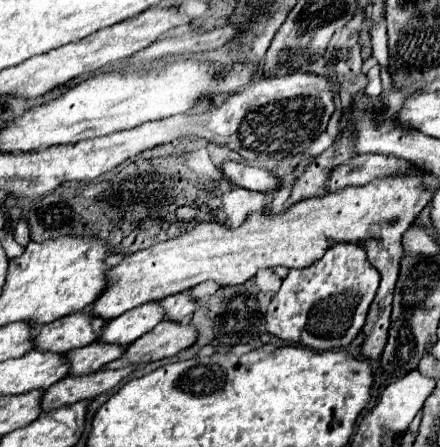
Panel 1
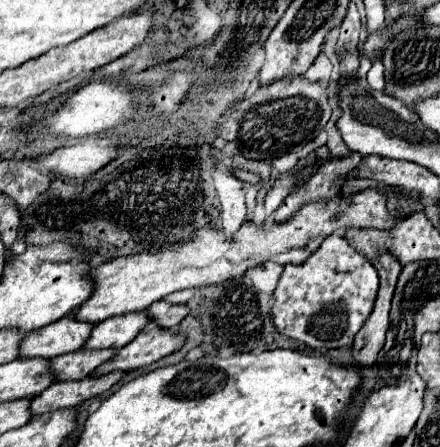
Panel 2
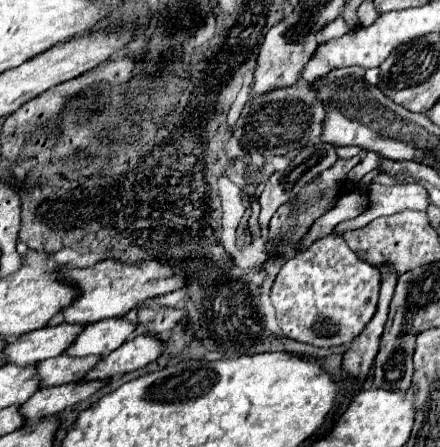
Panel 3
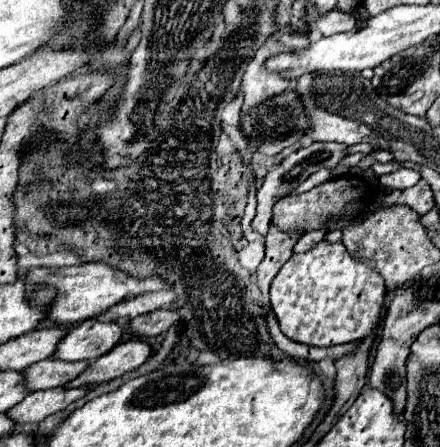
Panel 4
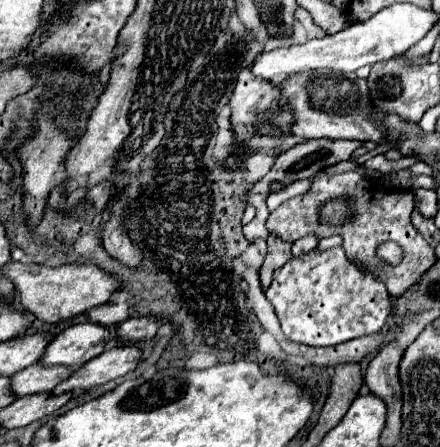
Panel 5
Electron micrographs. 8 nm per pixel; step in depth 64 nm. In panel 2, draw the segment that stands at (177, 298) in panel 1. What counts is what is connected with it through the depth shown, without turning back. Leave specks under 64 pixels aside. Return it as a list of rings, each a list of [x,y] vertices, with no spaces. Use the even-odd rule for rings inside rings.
[[[160,300],[148,306],[148,314],[156,326],[172,330],[188,314],[188,308],[184,304],[170,304],[168,300]]]

